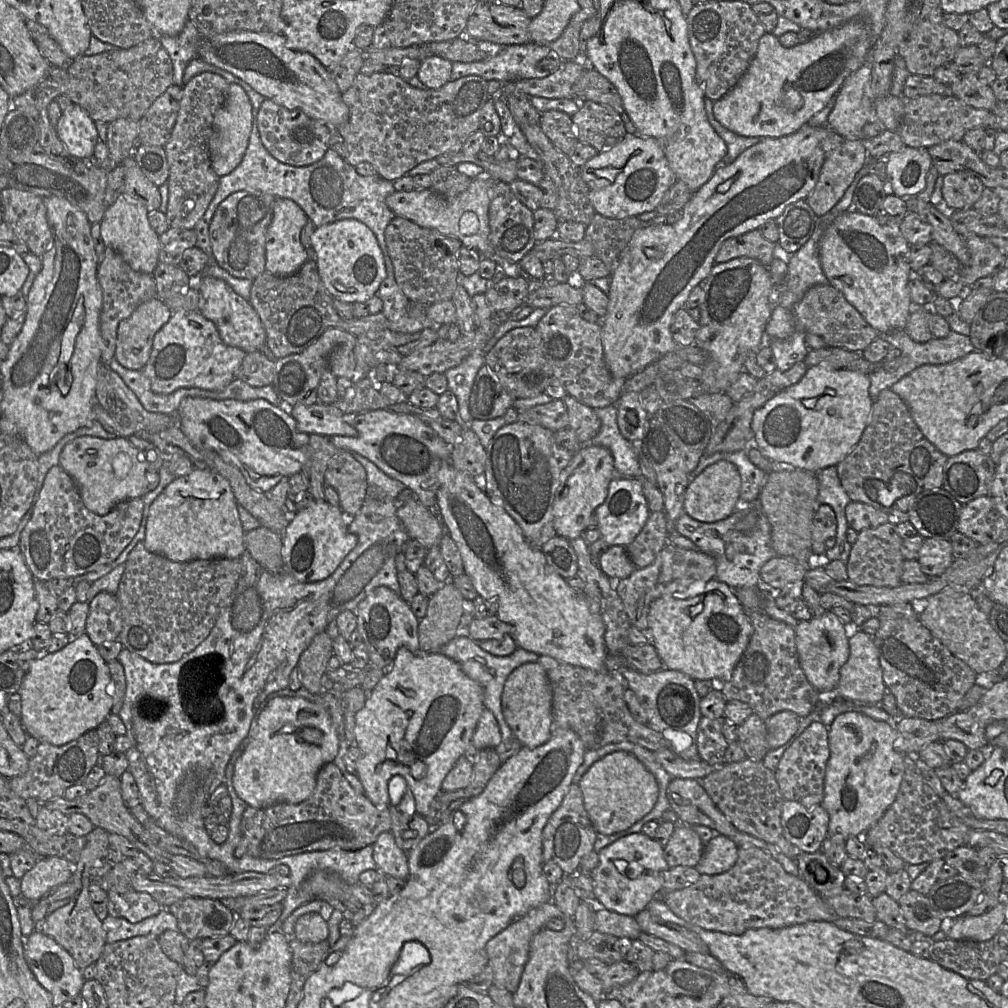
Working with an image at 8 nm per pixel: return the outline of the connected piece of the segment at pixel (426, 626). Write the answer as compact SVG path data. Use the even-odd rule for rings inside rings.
M451 583L442 584L439 590L429 596L426 615L419 620L418 637L419 648L424 652L439 652L439 649L457 636L463 615L464 597Z

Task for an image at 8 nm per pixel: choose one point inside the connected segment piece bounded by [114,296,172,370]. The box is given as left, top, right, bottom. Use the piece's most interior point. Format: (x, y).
(135, 334)

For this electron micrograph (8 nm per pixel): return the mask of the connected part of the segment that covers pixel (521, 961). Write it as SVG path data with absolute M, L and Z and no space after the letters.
M549 901L530 909L524 916L510 924L487 942L487 964L493 970L493 984L506 989L512 994L516 992L524 966L528 960L531 939L552 918L560 918L563 921L571 919L564 915L552 901Z

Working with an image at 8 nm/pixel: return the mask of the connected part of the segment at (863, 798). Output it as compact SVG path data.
M847 711L838 715L829 731L829 748L830 757L826 765L825 779L824 779L824 798L822 805L829 815L829 832L828 835L840 835L844 840L852 836L862 837L871 826L873 826L887 811L887 809L895 801L900 789L902 778L904 775L903 754L896 749L897 730L892 728L889 724L883 721L875 720L869 716L856 711Z

